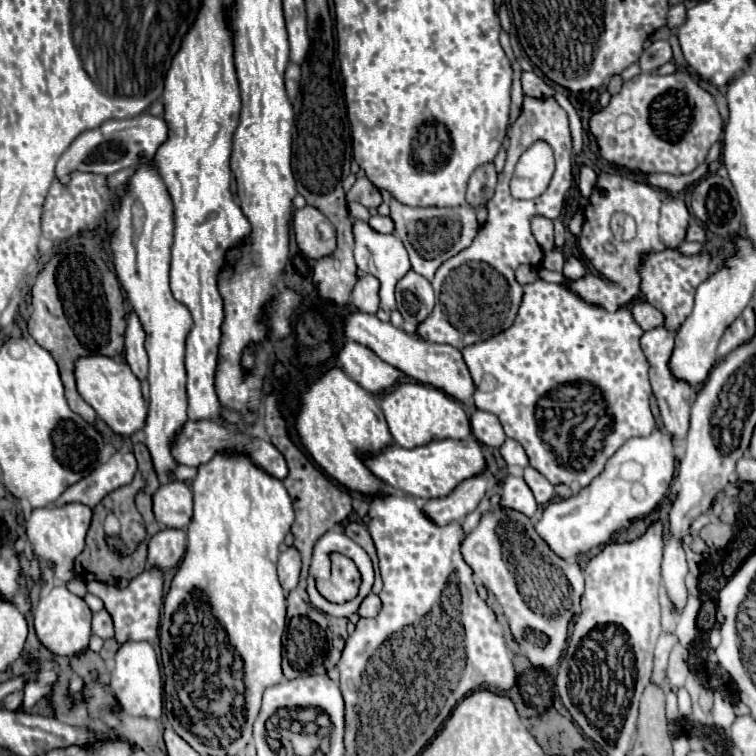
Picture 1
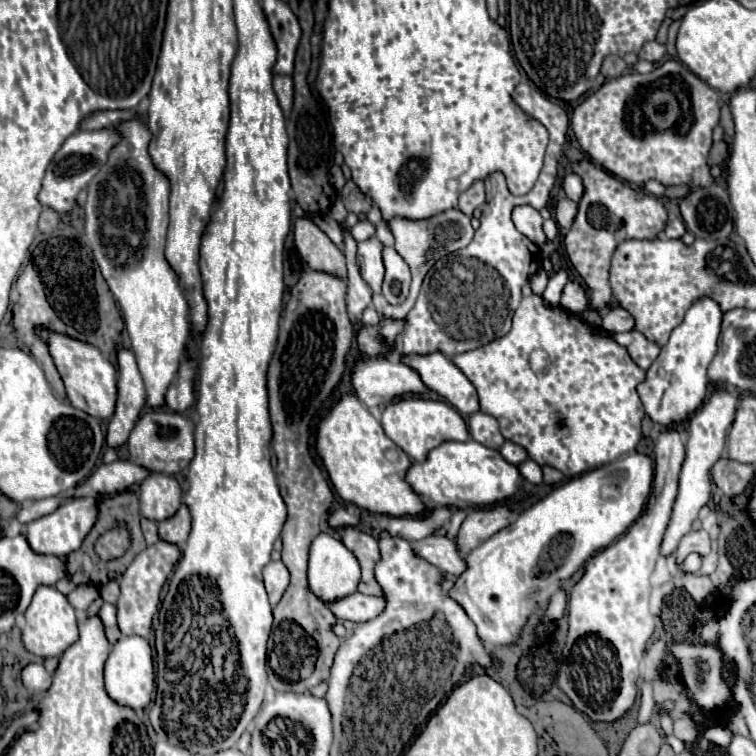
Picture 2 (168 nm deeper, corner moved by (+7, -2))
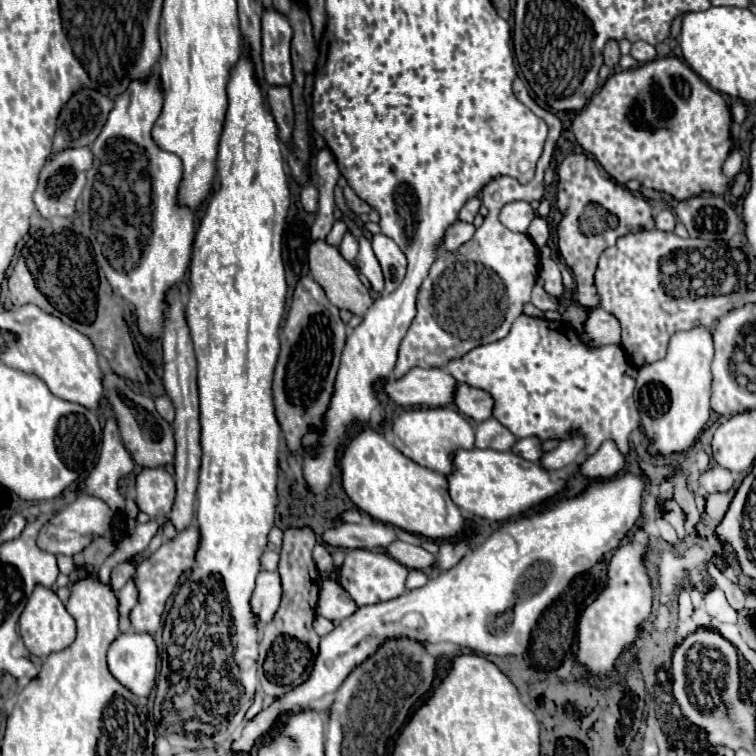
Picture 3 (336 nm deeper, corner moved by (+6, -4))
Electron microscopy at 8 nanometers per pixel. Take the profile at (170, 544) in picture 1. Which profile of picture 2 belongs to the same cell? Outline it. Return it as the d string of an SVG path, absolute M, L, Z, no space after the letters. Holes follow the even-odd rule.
M181 505L181 509L171 519L159 523L159 539L183 547L189 537L189 529L191 529L191 517L187 507Z

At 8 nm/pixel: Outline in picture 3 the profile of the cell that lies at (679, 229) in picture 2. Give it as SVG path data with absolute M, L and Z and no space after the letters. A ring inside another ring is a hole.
M660 211L660 213L656 213L654 221L656 221L656 227L662 229L662 231L672 231L674 225L676 225L676 219L674 219L674 215L672 215L670 211Z

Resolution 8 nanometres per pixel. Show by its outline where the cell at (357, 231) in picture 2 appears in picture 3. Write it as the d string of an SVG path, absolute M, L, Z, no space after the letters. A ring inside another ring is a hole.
M346 233L338 249L340 249L340 255L342 255L348 263L352 263L352 261L356 259L356 253L358 253L358 241L356 241L356 237L354 237L352 233Z

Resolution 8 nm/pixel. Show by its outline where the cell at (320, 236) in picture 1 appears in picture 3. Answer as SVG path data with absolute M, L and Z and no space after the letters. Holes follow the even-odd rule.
M314 241L310 245L310 253L308 253L308 261L310 261L310 273L312 277L320 283L320 287L326 291L328 299L332 301L332 305L336 305L338 309L346 309L352 315L364 317L366 311L372 305L372 293L370 289L362 283L362 279L358 277L356 269L342 259L340 251L332 245L328 245L326 241Z

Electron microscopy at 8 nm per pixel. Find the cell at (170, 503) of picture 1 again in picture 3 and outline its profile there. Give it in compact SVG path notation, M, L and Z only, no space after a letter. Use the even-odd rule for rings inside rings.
M148 469L136 475L136 505L150 517L166 517L174 503L174 479L162 469Z

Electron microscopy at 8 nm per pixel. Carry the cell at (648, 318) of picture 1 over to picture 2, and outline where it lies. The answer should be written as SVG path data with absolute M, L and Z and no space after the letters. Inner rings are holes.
M611 307L603 313L603 329L607 331L633 331L635 329L635 319L631 317L631 313L627 313L627 309L623 307Z

